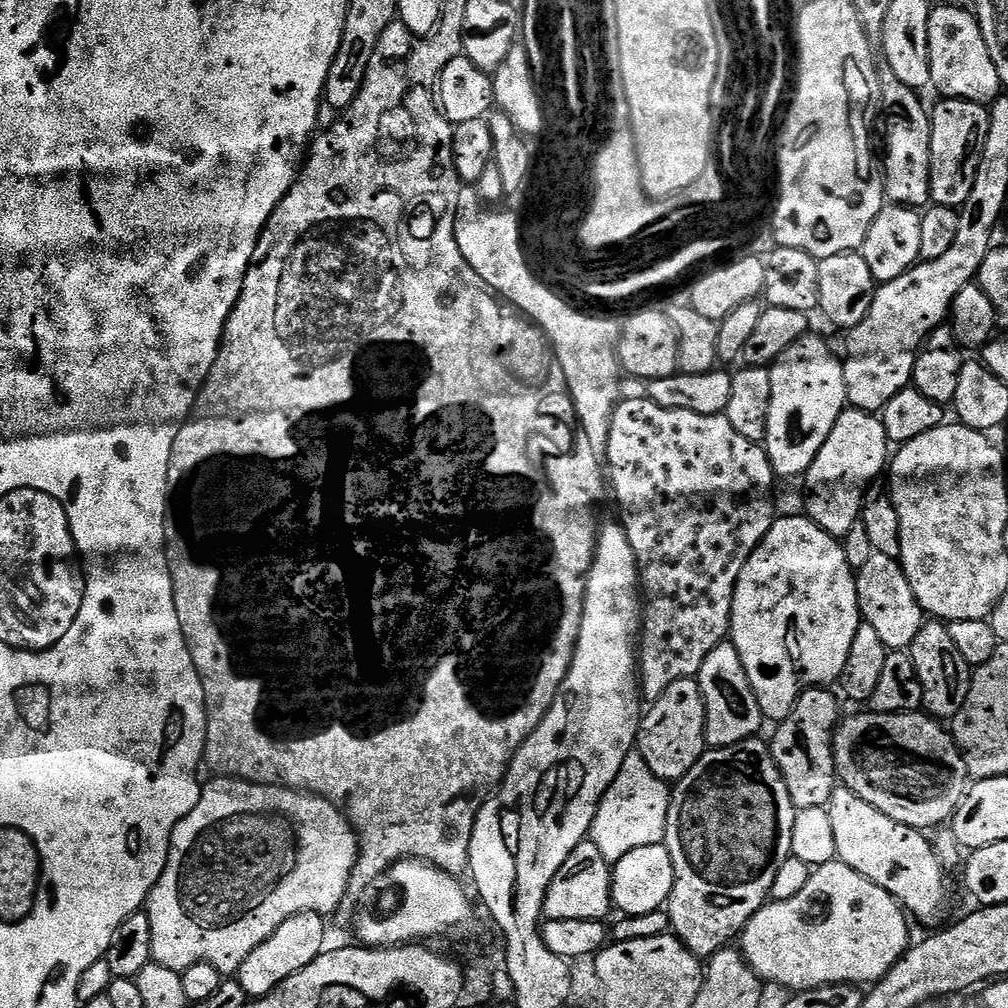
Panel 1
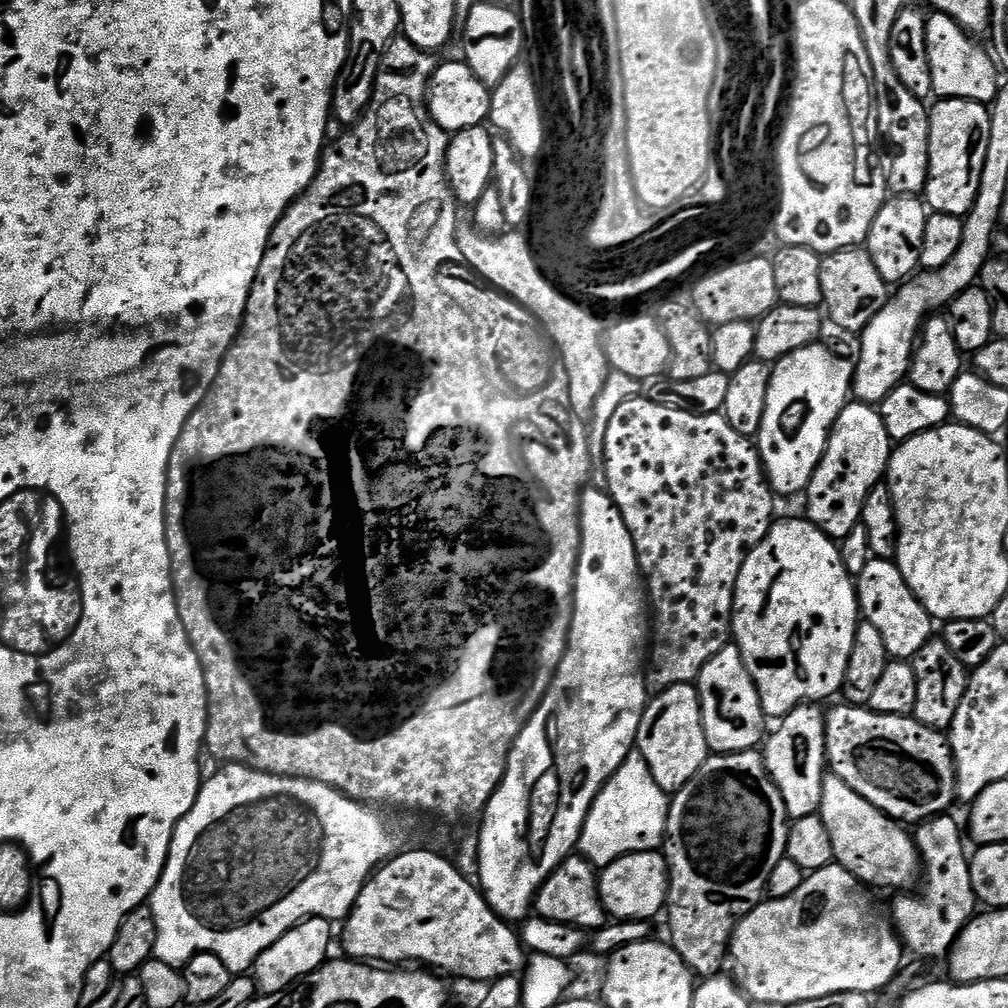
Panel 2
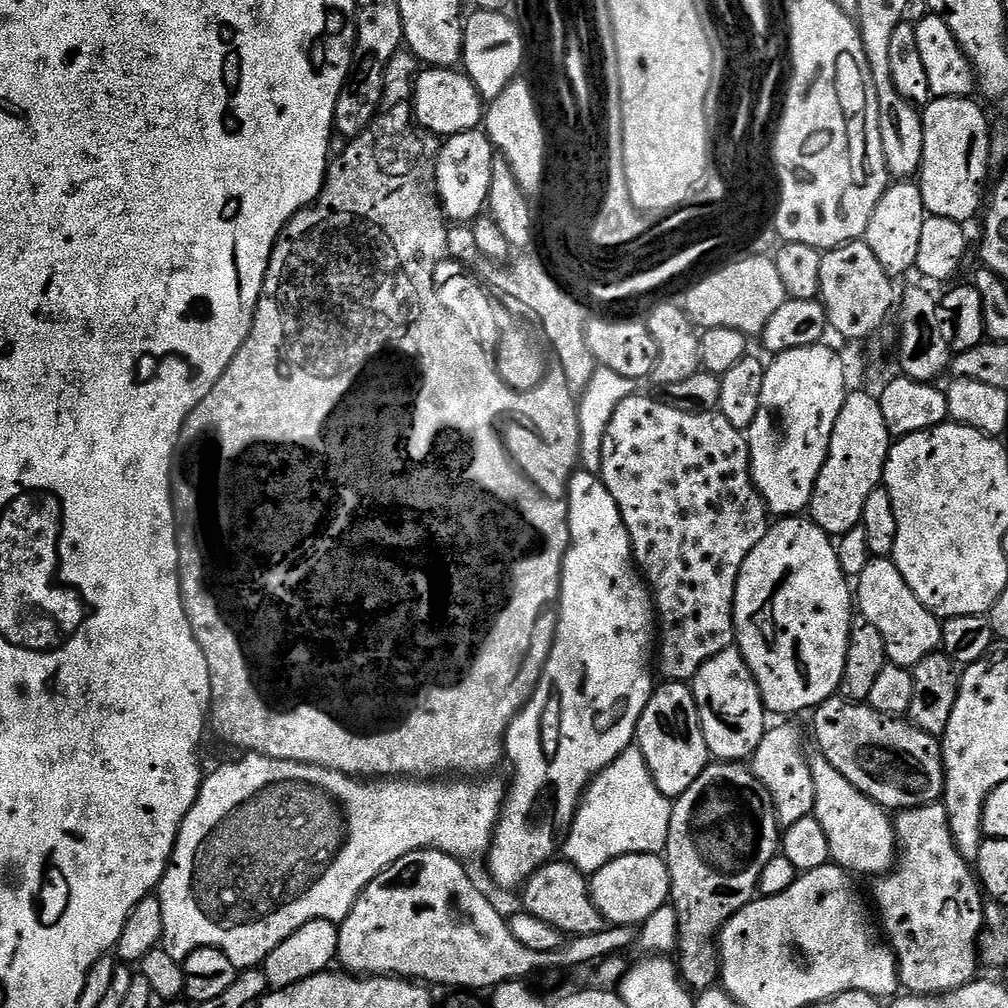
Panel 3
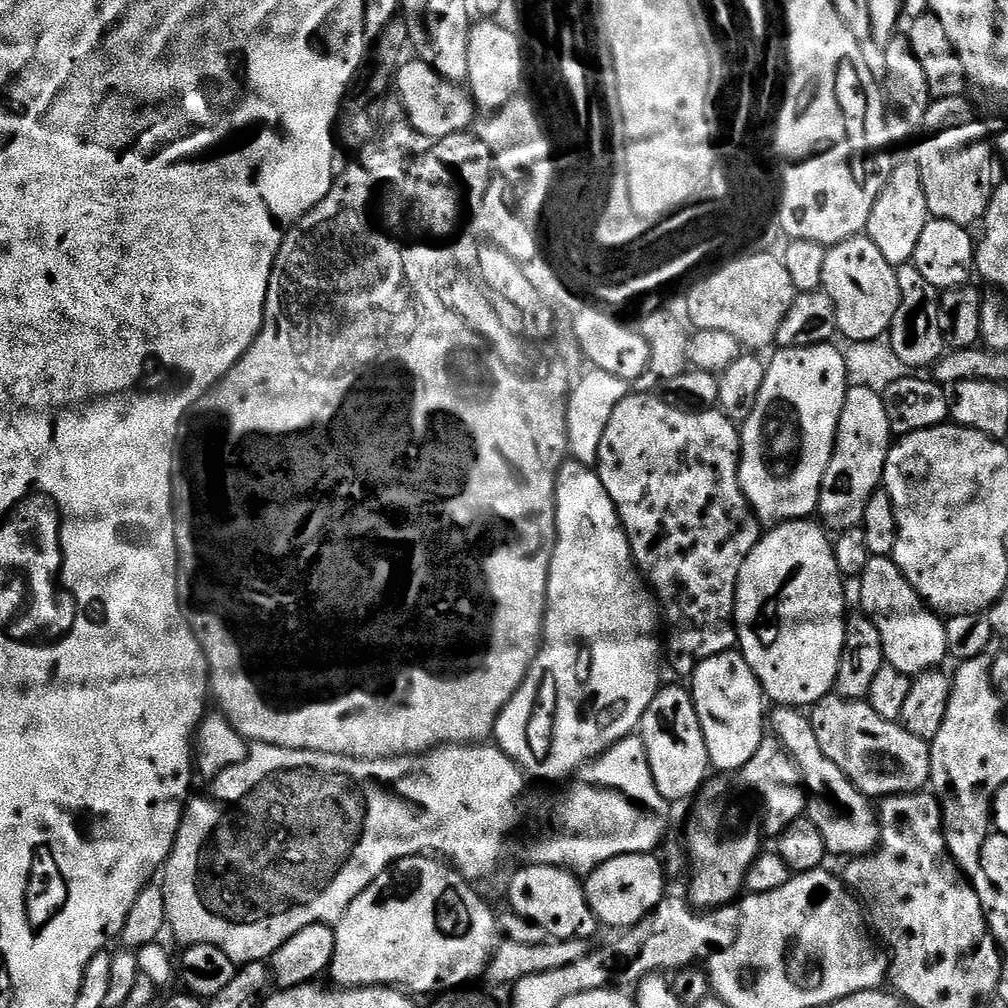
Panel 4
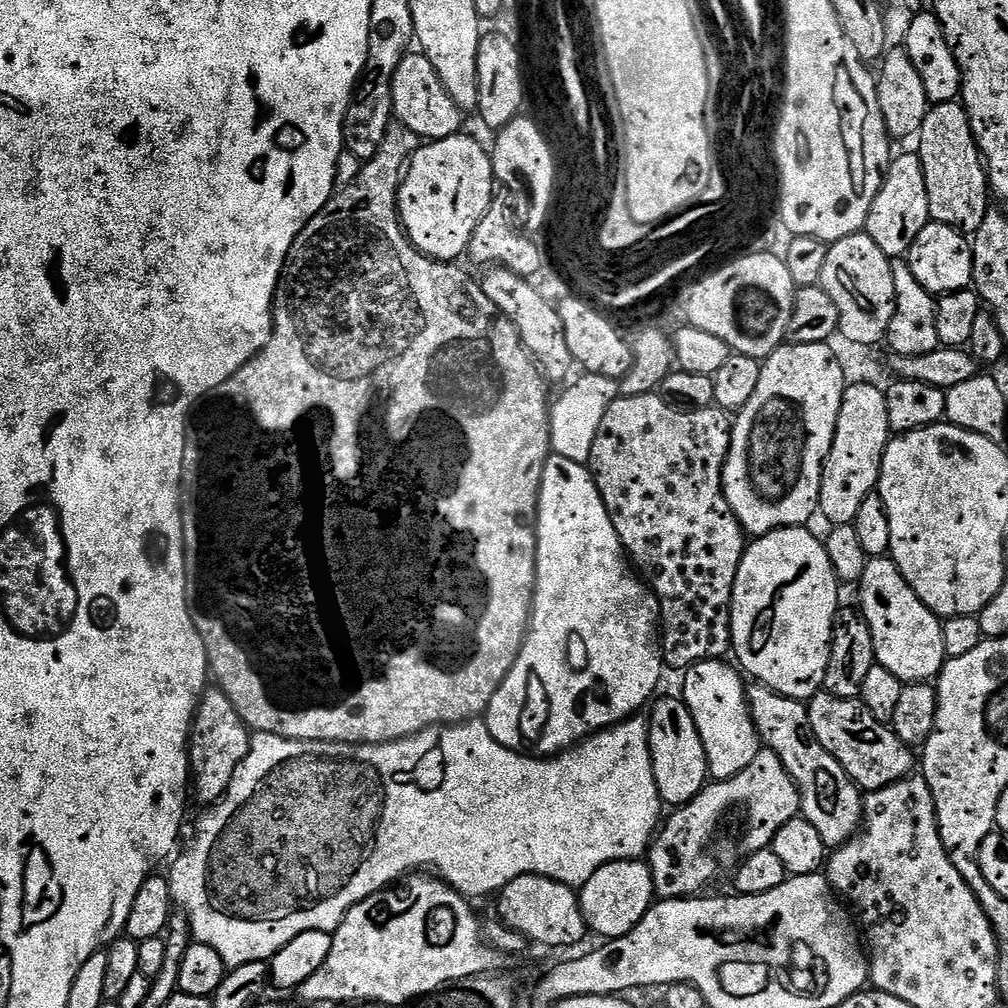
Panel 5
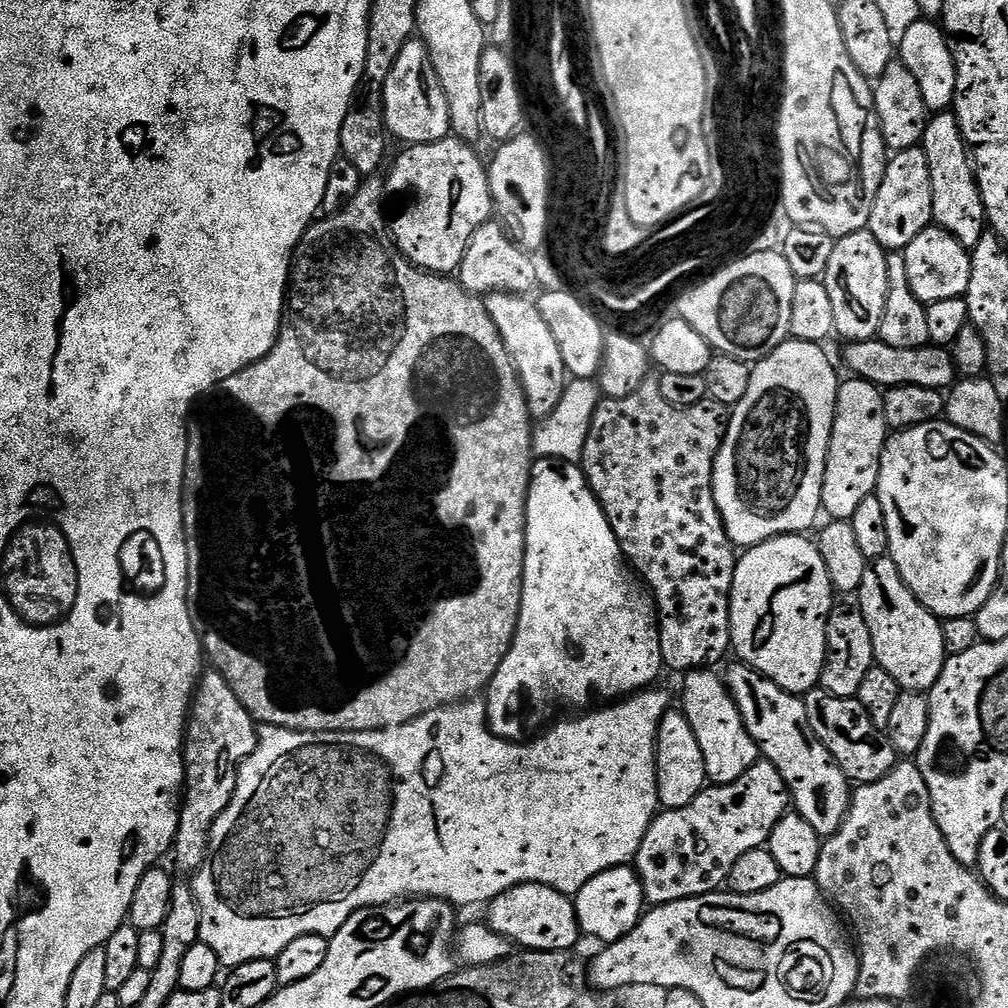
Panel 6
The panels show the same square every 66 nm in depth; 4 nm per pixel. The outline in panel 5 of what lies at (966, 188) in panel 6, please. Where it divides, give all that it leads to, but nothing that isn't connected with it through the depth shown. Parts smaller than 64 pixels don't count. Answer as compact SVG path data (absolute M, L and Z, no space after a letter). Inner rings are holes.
M951 100L945 104L931 105L926 122L922 122L918 143L922 174L926 174L931 219L965 234L976 233L990 207L990 189L988 169L984 166L980 147L976 145L972 123L963 103Z

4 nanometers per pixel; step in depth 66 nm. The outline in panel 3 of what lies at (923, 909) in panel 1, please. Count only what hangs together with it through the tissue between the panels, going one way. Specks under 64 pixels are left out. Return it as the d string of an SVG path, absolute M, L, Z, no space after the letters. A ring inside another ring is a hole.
M819 754L808 756L810 774L814 778L814 798L816 799L815 817L826 830L826 842L830 842L831 863L841 867L849 874L861 872L864 876L879 878L891 872L898 855L894 820L885 809L875 804L868 796L862 795L857 788L826 758Z

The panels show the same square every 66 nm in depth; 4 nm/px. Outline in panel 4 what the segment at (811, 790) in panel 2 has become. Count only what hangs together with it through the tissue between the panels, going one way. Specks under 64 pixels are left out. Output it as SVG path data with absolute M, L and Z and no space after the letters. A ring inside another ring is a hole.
M764 739L762 746L758 746L758 754L754 754L754 758L750 758L750 762L746 762L746 766L740 769L738 779L745 784L745 789L753 788L748 790L755 793L758 800L760 795L762 828L767 835L769 832L772 838L779 838L794 821L805 815L809 795L804 787L804 781L800 779L800 767L792 761L792 757L779 740Z

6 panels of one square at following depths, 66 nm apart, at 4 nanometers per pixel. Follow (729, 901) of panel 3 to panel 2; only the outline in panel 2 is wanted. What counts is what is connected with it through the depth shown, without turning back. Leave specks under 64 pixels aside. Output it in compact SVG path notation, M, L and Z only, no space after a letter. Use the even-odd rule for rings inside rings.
M760 750L722 752L709 755L708 761L702 766L702 770L698 770L698 774L694 774L694 778L690 778L690 782L686 782L686 786L679 788L671 797L668 805L668 825L664 831L662 845L662 855L668 862L666 916L668 912L668 932L672 935L670 937L671 946L682 958L682 962L686 962L686 966L692 971L693 977L707 978L721 975L723 968L720 967L723 966L724 960L726 964L726 957L730 952L732 931L738 926L741 916L745 916L747 912L754 911L758 905L764 903L770 874L774 874L774 866L778 866L778 862L786 859L789 827L790 821L786 810L786 802L782 802L782 794L778 790L776 783L770 778L770 774L766 770L763 751Z

